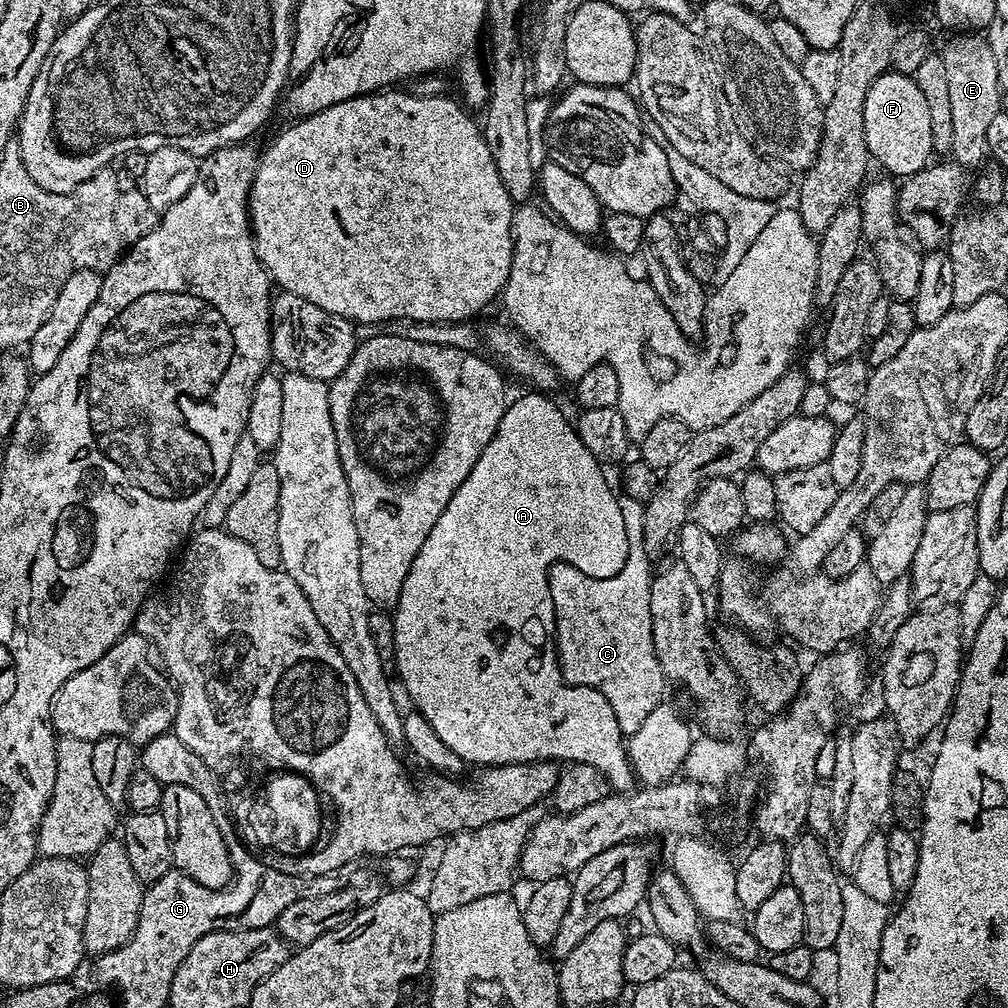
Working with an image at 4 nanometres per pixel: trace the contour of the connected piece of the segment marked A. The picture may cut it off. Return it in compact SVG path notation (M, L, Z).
M532 394L532 396L520 396L520 397L518 397L518 398L517 398L517 400L516 400L516 401L514 401L514 402L513 402L513 404L512 404L512 401L511 401L511 403L509 403L509 404L508 404L508 405L507 405L507 407L505 407L505 409L504 409L504 417L503 417L503 418L502 418L502 422L501 422L501 423L500 423L500 425L499 425L499 426L498 426L498 430L497 430L497 431L496 431L496 433L495 433L495 434L494 434L494 438L493 438L493 439L492 439L492 441L490 441L490 442L489 442L489 444L488 444L488 445L487 445L487 446L486 446L486 450L482 450L482 458L478 458L478 462L474 462L474 470L470 470L470 474L469 474L469 475L468 475L468 477L467 477L467 478L466 478L466 482L462 482L462 486L458 486L458 490L457 490L457 491L456 491L456 493L455 493L455 494L454 494L454 498L450 498L450 502L449 502L449 503L448 503L448 505L447 505L447 506L446 506L446 510L442 510L442 518L438 518L438 522L434 522L434 530L430 530L430 538L426 538L426 542L422 542L422 550L418 550L418 558L414 558L414 562L413 562L413 563L412 563L412 565L411 565L411 566L410 566L410 574L406 574L406 582L405 582L405 583L404 583L404 585L403 585L403 586L402 586L402 594L401 594L401 595L400 595L400 602L399 602L399 604L397 604L397 605L396 605L396 607L395 607L395 609L394 609L394 615L396 615L396 625L394 625L394 626L393 626L393 628L392 628L392 644L393 644L393 646L394 646L394 647L396 647L396 668L397 668L397 670L398 670L398 671L400 671L400 680L401 680L401 682L402 682L402 683L404 683L404 688L405 688L405 690L406 690L406 691L408 691L408 696L409 696L409 698L410 698L410 699L412 699L412 700L413 700L413 702L414 702L414 703L416 703L416 704L413 704L413 705L414 705L414 708L415 708L415 711L417 711L417 712L420 712L420 713L421 713L421 715L423 715L423 716L424 716L424 717L425 717L425 718L426 718L426 721L427 721L427 722L429 722L429 724L430 724L430 726L432 726L432 727L433 727L433 730L434 730L434 733L435 733L435 734L436 734L436 735L437 735L437 736L438 736L438 738L440 738L440 739L441 739L441 740L442 740L442 742L444 742L444 743L445 743L445 744L446 744L446 746L448 746L448 747L449 747L449 750L450 750L450 752L451 752L451 755L452 755L452 756L453 756L453 757L456 757L456 758L458 758L458 756L461 756L461 758L462 758L462 759L464 759L464 760L469 760L469 762L470 762L470 763L472 763L472 764L476 764L476 765L475 765L475 766L491 766L491 765L493 765L493 764L526 764L526 763L534 763L534 762L536 762L536 761L553 761L553 762L561 762L561 761L560 761L560 760L564 760L564 761L563 761L563 762L571 762L571 763L573 763L573 764L578 764L578 763L586 763L586 764L589 764L589 765L590 765L590 766L594 766L594 768L596 768L596 770L598 770L598 771L600 771L600 772L601 772L601 773L602 773L602 775L604 775L604 776L606 776L606 777L609 777L609 779L608 779L608 784L609 784L609 786L610 786L610 788L611 788L611 791L612 791L612 792L613 792L613 793L616 793L616 794L618 794L618 793L621 793L621 792L622 792L622 791L623 791L623 788L622 788L622 786L621 786L621 784L620 784L620 783L618 783L618 782L617 782L617 780L616 780L616 779L615 779L615 776L624 776L624 775L626 775L626 774L627 774L627 775L629 775L629 772L630 772L630 771L631 771L631 769L632 769L632 764L631 764L631 762L630 762L630 761L629 761L629 760L628 760L628 754L627 754L627 751L624 751L624 750L622 750L622 733L621 733L621 730L620 730L620 727L619 727L619 726L618 726L618 718L614 718L614 710L613 710L613 709L612 709L612 707L611 707L611 706L610 706L610 702L606 702L606 698L602 698L602 694L601 694L601 693L600 693L600 692L599 692L599 691L598 691L598 690L594 690L594 689L593 689L593 688L578 688L578 687L575 687L575 686L570 686L570 685L568 685L568 683L566 683L566 682L565 682L565 681L564 681L564 675L563 675L563 674L562 674L562 673L560 673L560 661L559 661L559 659L558 659L558 653L557 653L557 651L556 651L556 611L555 611L555 610L554 610L554 602L553 602L553 601L552 601L552 599L551 599L551 598L550 598L550 586L549 586L549 585L548 585L548 570L549 570L549 568L551 568L551 567L553 567L553 565L555 565L555 564L556 564L556 563L557 563L557 562L564 562L564 561L560 561L560 560L572 560L572 564L573 564L573 566L574 566L574 567L576 567L576 568L588 568L588 569L584 569L584 570L587 570L587 571L588 571L588 572L589 572L589 573L592 573L592 574L600 574L600 573L603 573L603 572L605 572L605 575L607 575L607 576L613 576L613 574L615 574L615 573L616 573L616 569L617 569L617 568L619 568L619 567L620 567L620 565L621 565L621 563L622 563L622 561L623 561L623 559L624 559L624 557L625 557L625 555L626 555L626 553L627 553L627 551L628 551L628 547L629 547L629 545L630 545L630 535L629 535L629 536L628 536L628 528L627 528L627 526L626 526L626 525L624 525L624 512L623 512L623 510L622 510L622 509L620 509L620 504L619 504L619 502L618 502L618 501L616 501L616 496L615 496L615 494L614 494L614 493L612 493L612 488L611 488L611 486L610 486L610 485L608 485L608 480L607 480L607 478L606 478L606 477L604 477L604 472L605 472L605 469L604 469L604 468L603 468L603 467L602 467L602 466L601 466L601 464L600 464L600 463L598 463L598 462L597 462L597 460L596 460L596 459L595 459L595 458L594 458L594 454L590 454L590 450L586 450L586 446L582 446L582 442L581 442L581 441L580 441L580 439L579 439L579 438L578 438L578 434L577 434L577 433L576 433L576 429L575 429L575 427L573 427L573 425L572 425L572 424L571 424L571 423L570 423L570 420L567 420L567 418L566 418L566 417L564 417L564 416L563 416L563 414L562 414L562 412L563 412L563 411L562 411L562 408L561 408L561 405L560 405L560 404L559 404L559 403L556 403L556 405L555 405L555 406L554 406L554 407L553 407L553 408L550 408L550 406L542 406L542 394Z

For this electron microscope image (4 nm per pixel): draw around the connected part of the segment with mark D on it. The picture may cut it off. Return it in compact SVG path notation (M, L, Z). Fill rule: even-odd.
M381 90L375 94L367 96L356 96L352 100L346 102L338 102L334 106L330 106L326 110L316 112L313 116L306 116L297 119L296 124L292 124L272 145L268 148L268 153L263 153L262 159L259 161L256 169L256 178L252 183L252 192L248 195L248 214L250 217L250 227L254 233L256 242L256 259L264 264L264 268L268 271L269 277L283 291L292 292L320 306L330 314L340 315L344 319L355 322L356 324L378 324L387 325L387 320L391 322L399 322L402 320L413 320L414 322L430 322L431 324L458 324L461 322L471 321L471 316L476 316L492 299L499 297L503 293L504 288L508 285L510 272L512 270L512 245L514 243L514 201L500 175L498 174L498 166L494 162L494 158L490 154L490 146L486 146L484 134L479 123L476 124L463 112L465 109L459 103L455 104L452 100L447 100L447 95L439 96L421 96L408 92L396 92L400 90Z

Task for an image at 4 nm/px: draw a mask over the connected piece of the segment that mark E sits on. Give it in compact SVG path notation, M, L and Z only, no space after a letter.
M958 34L942 48L952 107L953 161L966 170L979 167L987 157L987 127L996 113L1002 110L1002 93L994 70L994 58L987 39L980 34Z

